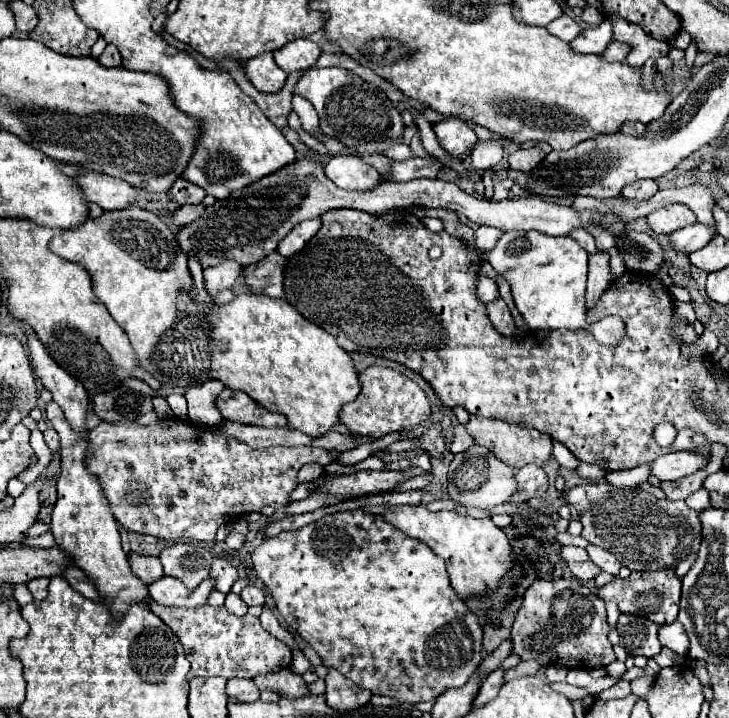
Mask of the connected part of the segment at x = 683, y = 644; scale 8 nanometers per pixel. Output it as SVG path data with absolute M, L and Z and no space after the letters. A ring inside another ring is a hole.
M679 620L671 622L671 624L663 624L659 626L659 642L667 648L671 648L673 652L685 656L689 652L689 640L687 640L687 632L683 628L683 624L679 624Z

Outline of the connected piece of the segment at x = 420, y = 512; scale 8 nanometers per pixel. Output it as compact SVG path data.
M425 504L419 506L391 506L389 512L383 514L393 526L403 530L407 536L423 540L437 556L441 556L447 564L447 572L451 578L451 586L461 600L471 596L483 596L493 592L501 578L515 566L513 548L501 528L497 528L489 518L477 520L471 516L459 516L453 510L431 512Z

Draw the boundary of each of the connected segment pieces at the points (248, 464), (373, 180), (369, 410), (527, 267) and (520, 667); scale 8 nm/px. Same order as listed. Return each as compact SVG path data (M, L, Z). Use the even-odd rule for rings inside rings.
M169 418L169 420L157 420L151 426L139 426L139 424L109 424L109 422L101 422L99 426L89 430L89 458L85 460L87 470L99 478L99 484L105 492L107 502L111 504L113 516L115 520L131 532L137 534L149 534L155 538L165 538L165 540L173 540L177 542L179 538L189 538L189 540L215 540L215 532L221 524L229 522L229 520L237 520L243 512L257 512L265 506L273 506L275 510L283 508L289 504L289 494L295 490L297 482L297 472L301 470L301 466L305 466L307 462L319 462L319 464L329 464L331 456L327 450L323 448L313 448L313 446L271 446L267 450L251 450L247 444L239 442L239 440L229 440L225 436L219 436L213 430L205 430L199 426L193 426L191 422L179 420L179 418Z
M331 156L325 164L325 174L329 180L333 180L343 190L359 190L367 192L379 184L379 172L371 166L367 166L357 156Z
M369 366L365 372L359 374L361 380L361 394L351 402L345 404L341 410L341 422L359 436L373 436L373 438L383 438L385 434L391 432L403 432L413 426L419 426L427 422L431 414L429 400L425 392L407 376L395 372L393 368L383 368L383 366Z
M519 232L523 242L501 240L501 252L489 252L489 264L509 282L515 308L531 330L585 328L587 252L569 236L551 238L541 232Z
M529 660L529 662L519 662L515 668L507 670L507 676L503 676L503 682L511 680L511 678L519 678L519 676L533 676L541 670L541 664L537 664L535 660Z

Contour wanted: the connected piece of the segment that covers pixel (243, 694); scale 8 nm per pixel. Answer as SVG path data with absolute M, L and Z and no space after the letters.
M243 678L227 680L227 696L229 696L229 698L253 702L253 700L259 698L259 694L261 694L261 692L255 688L255 682L253 682L253 680L243 680Z

